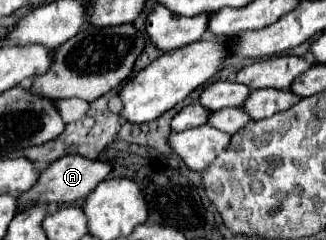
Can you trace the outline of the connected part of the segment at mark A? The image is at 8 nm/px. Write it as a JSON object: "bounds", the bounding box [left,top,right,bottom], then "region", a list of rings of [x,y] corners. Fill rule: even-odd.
{"bounds":[19,155,113,207],"region":[[[65,155],[61,159],[57,159],[55,163],[51,163],[39,177],[37,185],[27,191],[25,195],[19,197],[19,207],[31,207],[31,205],[39,205],[39,203],[75,203],[81,201],[89,195],[89,191],[93,191],[93,187],[97,187],[97,183],[101,183],[109,173],[113,171],[113,165],[109,161],[99,161],[99,159],[87,159],[81,155]]]}

